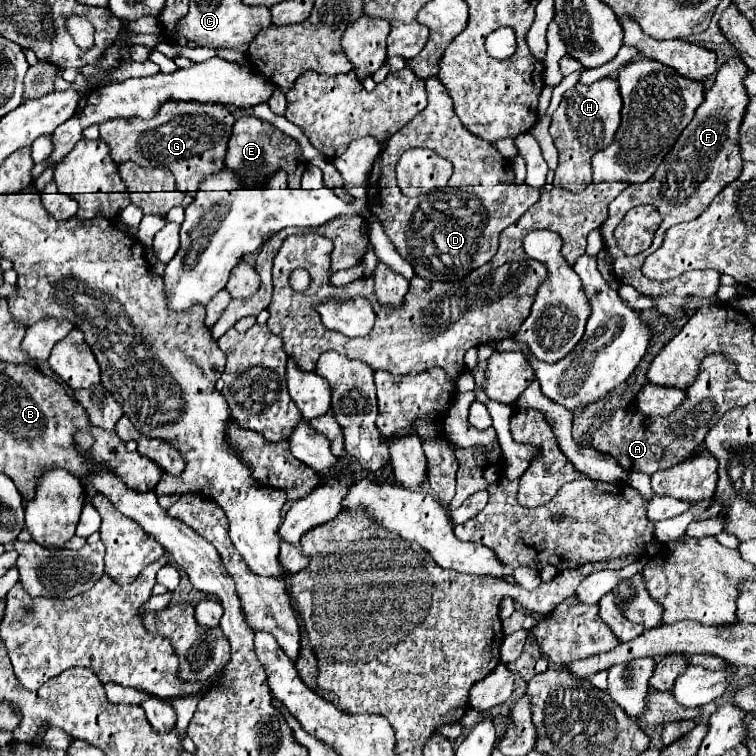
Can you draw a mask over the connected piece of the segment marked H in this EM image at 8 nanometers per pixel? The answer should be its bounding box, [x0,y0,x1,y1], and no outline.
[550,76,622,192]

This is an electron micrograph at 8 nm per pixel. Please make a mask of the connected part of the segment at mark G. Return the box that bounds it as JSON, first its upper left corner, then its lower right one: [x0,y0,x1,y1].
[100,102,234,192]

